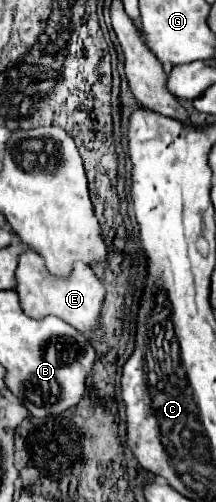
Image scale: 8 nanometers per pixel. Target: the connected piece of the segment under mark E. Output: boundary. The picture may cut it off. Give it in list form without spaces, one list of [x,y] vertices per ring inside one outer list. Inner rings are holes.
[[[24,250],[18,260],[16,292],[20,296],[20,306],[28,316],[44,318],[48,314],[54,314],[80,332],[88,332],[98,326],[104,302],[104,284],[94,276],[90,266],[86,266],[84,262],[76,262],[70,276],[58,278],[46,270],[44,260],[32,250]]]

